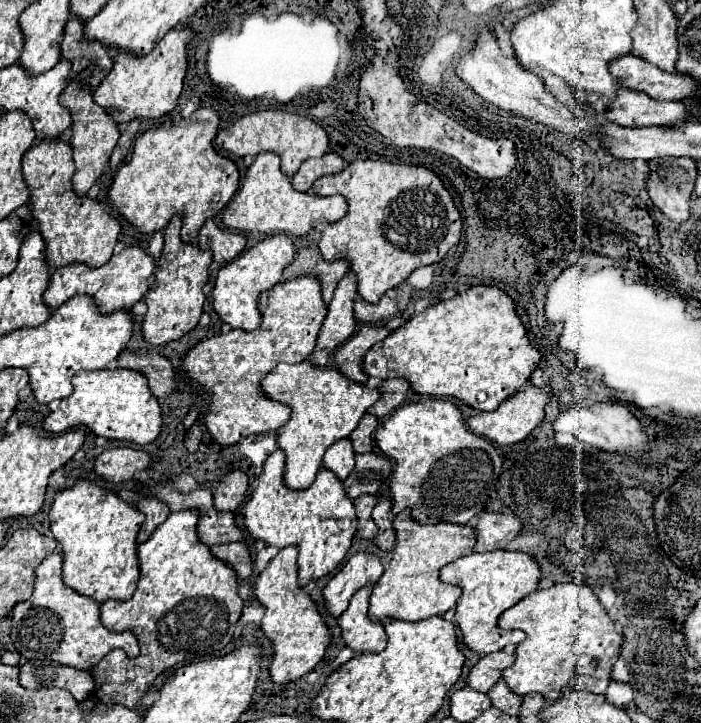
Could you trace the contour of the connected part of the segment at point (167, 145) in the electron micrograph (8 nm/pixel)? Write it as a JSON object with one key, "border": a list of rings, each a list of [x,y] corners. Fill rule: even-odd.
{"border":[[[202,108],[196,110],[188,120],[182,120],[180,124],[174,126],[158,126],[150,128],[142,136],[138,136],[130,160],[118,170],[112,186],[108,188],[108,204],[122,216],[126,218],[134,228],[138,228],[142,234],[154,234],[162,228],[168,226],[170,218],[174,214],[182,216],[182,242],[192,244],[196,242],[196,236],[200,228],[204,226],[206,218],[216,216],[228,200],[234,196],[238,190],[238,168],[230,158],[220,156],[214,150],[214,138],[218,130],[218,114],[212,108]]]}

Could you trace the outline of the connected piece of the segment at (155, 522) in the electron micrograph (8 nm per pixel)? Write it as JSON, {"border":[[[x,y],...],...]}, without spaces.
{"border":[[[142,498],[142,500],[136,504],[136,508],[138,508],[140,512],[144,512],[144,516],[146,516],[146,522],[144,522],[144,526],[140,528],[140,532],[138,532],[138,536],[136,536],[136,542],[142,544],[142,542],[146,542],[146,540],[150,538],[150,534],[168,518],[170,508],[166,508],[166,504],[164,504],[164,502],[158,502],[156,498]]]}

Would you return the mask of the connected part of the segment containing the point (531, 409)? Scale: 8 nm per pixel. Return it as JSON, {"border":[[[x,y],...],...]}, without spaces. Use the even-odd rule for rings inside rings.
{"border":[[[532,384],[522,386],[522,390],[518,390],[518,394],[512,394],[510,398],[506,398],[506,402],[502,402],[494,412],[478,412],[468,420],[468,428],[478,434],[488,438],[494,444],[500,446],[508,446],[508,444],[516,444],[522,442],[544,418],[544,406],[550,402],[550,388],[538,388]]]}

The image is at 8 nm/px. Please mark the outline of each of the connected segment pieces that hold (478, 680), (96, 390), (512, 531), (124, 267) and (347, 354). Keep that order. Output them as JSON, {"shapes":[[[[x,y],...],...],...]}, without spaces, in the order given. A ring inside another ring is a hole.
{"shapes":[[[[492,652],[480,658],[468,674],[468,686],[478,692],[488,692],[502,676],[502,670],[512,666],[514,654],[506,652]]],[[[94,370],[94,372],[78,372],[72,378],[74,392],[60,402],[60,408],[50,412],[42,428],[48,434],[62,434],[70,428],[86,428],[94,436],[102,436],[108,440],[126,440],[136,442],[140,446],[150,444],[160,434],[162,420],[158,400],[152,396],[148,382],[142,374],[134,370]]],[[[482,512],[478,514],[478,522],[474,524],[476,546],[472,552],[490,552],[506,546],[520,532],[522,522],[514,514],[494,514]]],[[[138,246],[124,248],[118,256],[112,256],[102,268],[88,268],[86,264],[64,266],[52,274],[50,284],[44,292],[44,302],[50,310],[56,310],[70,298],[78,294],[86,294],[94,298],[102,314],[112,314],[116,310],[130,310],[146,294],[148,280],[154,274],[154,268],[156,268],[154,260]]],[[[362,326],[362,330],[352,336],[344,346],[340,346],[334,354],[334,366],[354,382],[360,382],[364,386],[380,384],[380,380],[374,380],[362,372],[362,360],[364,354],[380,340],[384,340],[390,334],[388,328],[382,326]]]]}

